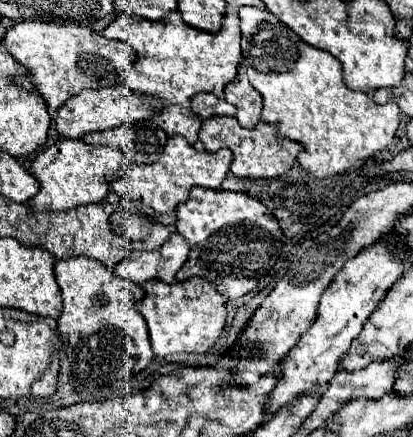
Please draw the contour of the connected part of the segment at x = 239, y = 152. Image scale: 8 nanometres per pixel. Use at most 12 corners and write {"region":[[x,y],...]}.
{"region":[[231,116],[203,120],[207,152],[231,148],[239,178],[277,178],[303,144],[275,124],[247,130]]}

